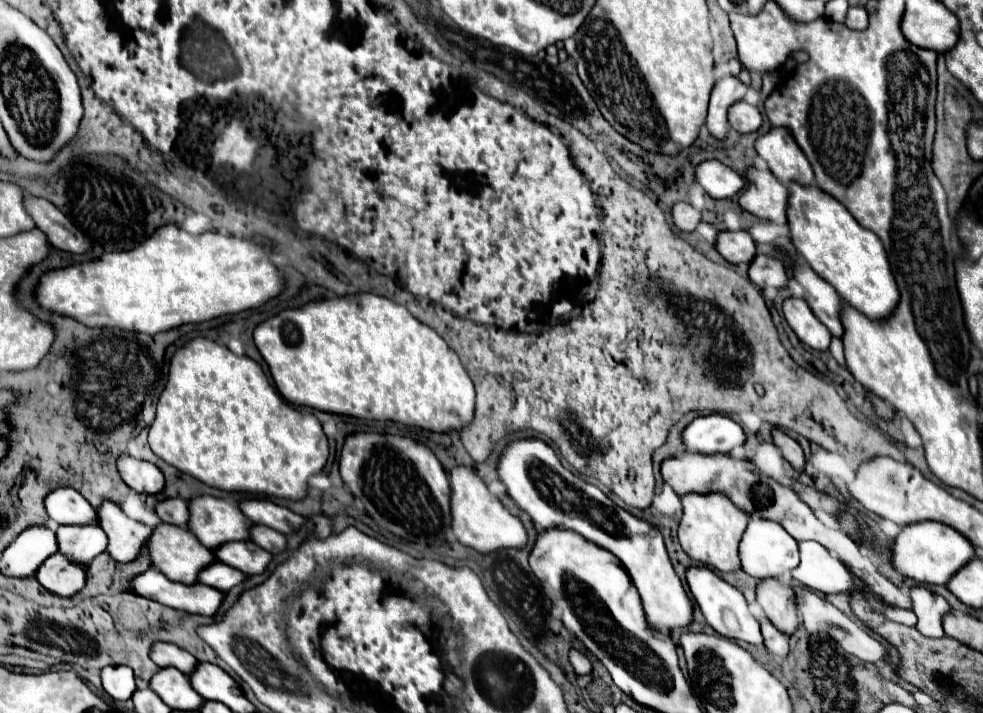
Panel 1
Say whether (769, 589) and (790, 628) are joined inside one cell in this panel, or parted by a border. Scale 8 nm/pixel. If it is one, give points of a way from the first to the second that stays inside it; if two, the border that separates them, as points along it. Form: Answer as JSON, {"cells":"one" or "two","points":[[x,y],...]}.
{"cells":"one","points":[[781,609]]}

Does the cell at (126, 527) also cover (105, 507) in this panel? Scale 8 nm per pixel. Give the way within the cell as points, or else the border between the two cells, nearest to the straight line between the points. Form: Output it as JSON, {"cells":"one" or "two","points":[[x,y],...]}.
{"cells":"one","points":[[116,518]]}

